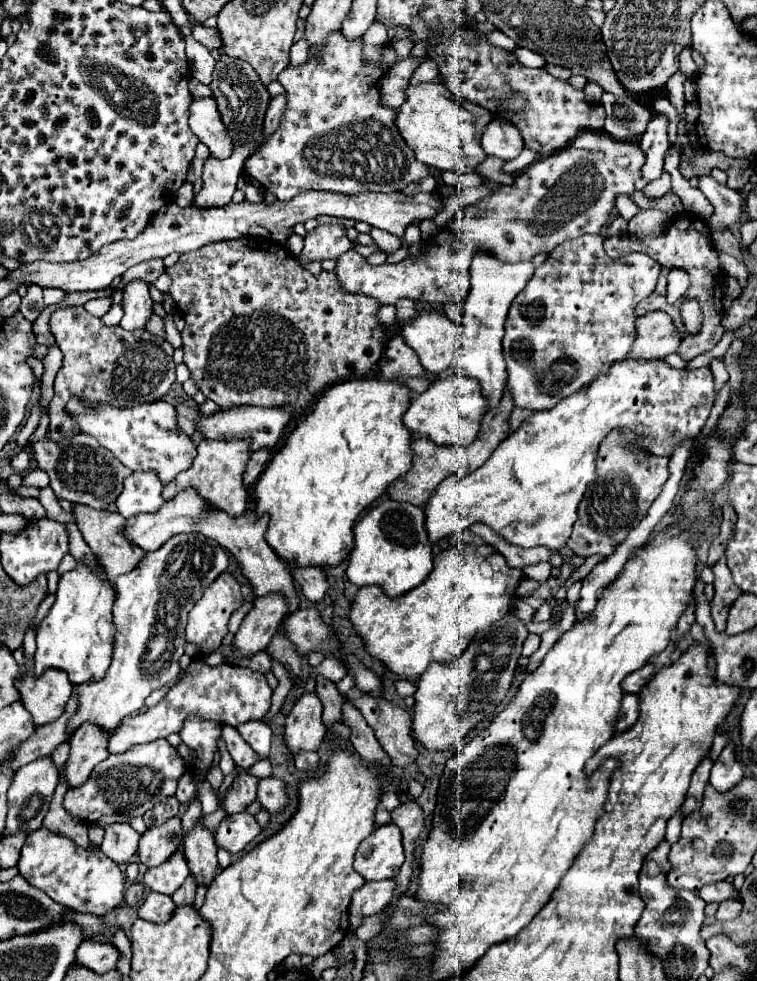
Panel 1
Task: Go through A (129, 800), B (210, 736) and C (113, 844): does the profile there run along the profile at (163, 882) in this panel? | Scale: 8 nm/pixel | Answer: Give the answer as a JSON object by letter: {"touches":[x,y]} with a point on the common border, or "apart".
{"A":"apart","B":"apart","C":"apart"}

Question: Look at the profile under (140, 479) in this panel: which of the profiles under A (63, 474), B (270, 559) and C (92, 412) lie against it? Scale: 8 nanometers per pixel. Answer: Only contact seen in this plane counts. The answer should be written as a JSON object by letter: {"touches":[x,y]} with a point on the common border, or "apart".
{"A":{"touches":[122,487]},"B":{"touches":[146,512]},"C":{"touches":[152,470]}}

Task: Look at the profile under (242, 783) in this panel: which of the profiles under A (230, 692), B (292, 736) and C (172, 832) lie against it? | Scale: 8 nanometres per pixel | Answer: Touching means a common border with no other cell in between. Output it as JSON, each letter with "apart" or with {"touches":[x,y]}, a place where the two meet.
{"A":"apart","B":"apart","C":"apart"}

